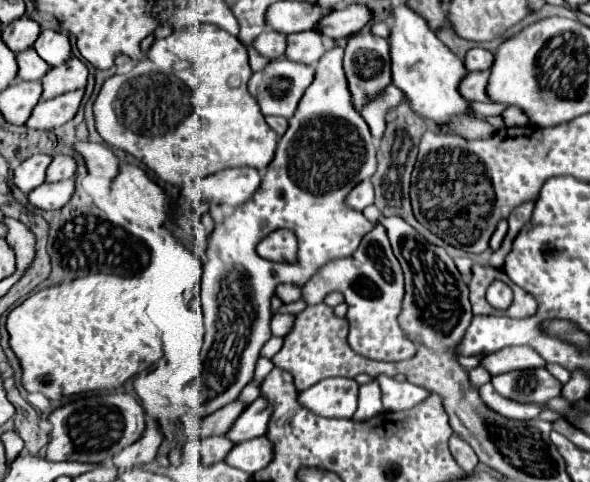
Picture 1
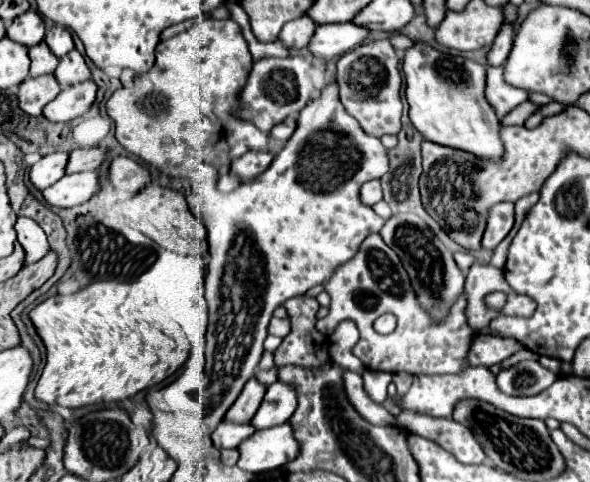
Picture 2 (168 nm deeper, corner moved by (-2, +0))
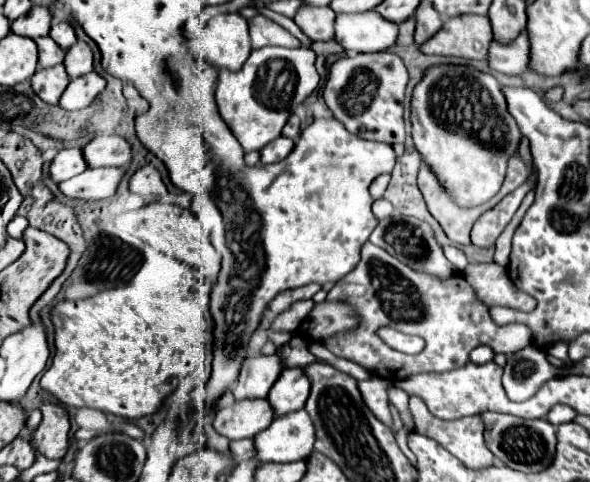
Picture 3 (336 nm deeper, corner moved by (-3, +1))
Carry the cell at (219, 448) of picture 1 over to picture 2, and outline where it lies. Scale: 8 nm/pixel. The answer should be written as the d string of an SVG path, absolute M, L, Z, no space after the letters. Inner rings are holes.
M222 420L222 422L218 424L218 428L212 432L212 442L214 442L214 446L216 446L218 450L222 450L220 444L222 444L224 448L230 448L230 446L236 448L236 446L234 446L236 428L248 428L248 436L252 436L252 434L256 432L256 428L254 428L250 422L246 422L246 424L234 424L234 422L230 422L230 420ZM218 436L220 436L222 440L218 440Z

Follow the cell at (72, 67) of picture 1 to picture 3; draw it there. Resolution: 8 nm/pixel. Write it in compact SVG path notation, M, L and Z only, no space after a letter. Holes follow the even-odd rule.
M77 41L71 49L67 49L63 65L65 65L65 71L67 71L69 79L75 79L75 77L81 77L81 75L89 73L93 69L93 53L87 47L87 43Z

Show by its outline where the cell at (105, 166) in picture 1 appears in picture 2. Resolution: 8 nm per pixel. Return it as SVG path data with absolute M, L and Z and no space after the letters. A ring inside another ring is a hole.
M118 156L112 160L112 166L110 166L110 182L116 190L138 194L138 190L146 188L146 184L152 182L152 176L150 176L150 170L138 164L136 160ZM132 186L138 186L138 188L132 188Z

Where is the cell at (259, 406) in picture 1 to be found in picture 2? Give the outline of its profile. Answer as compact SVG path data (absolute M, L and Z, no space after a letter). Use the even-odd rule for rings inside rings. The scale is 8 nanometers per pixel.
M278 380L272 386L268 386L258 412L252 418L252 424L258 430L284 424L290 420L296 406L298 406L298 394L296 394L294 386Z

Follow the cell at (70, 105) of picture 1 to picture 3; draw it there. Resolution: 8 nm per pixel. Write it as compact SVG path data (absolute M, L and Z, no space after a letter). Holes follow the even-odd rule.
M95 71L69 81L67 91L63 91L59 99L59 107L65 111L79 111L91 105L95 95L105 89L105 79L99 77Z

